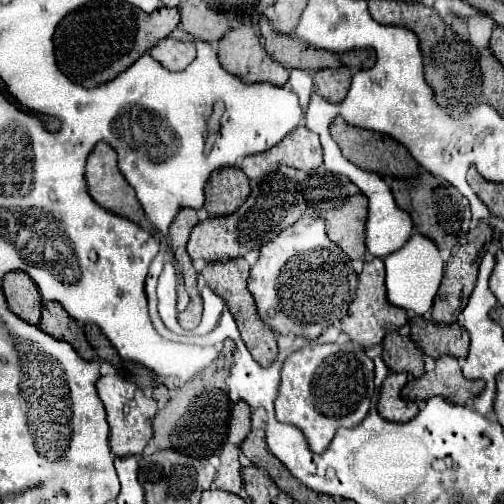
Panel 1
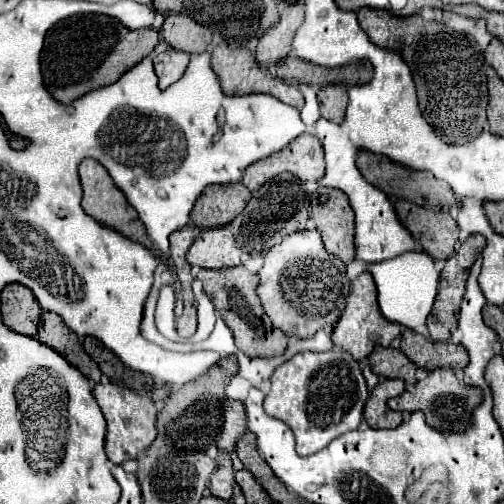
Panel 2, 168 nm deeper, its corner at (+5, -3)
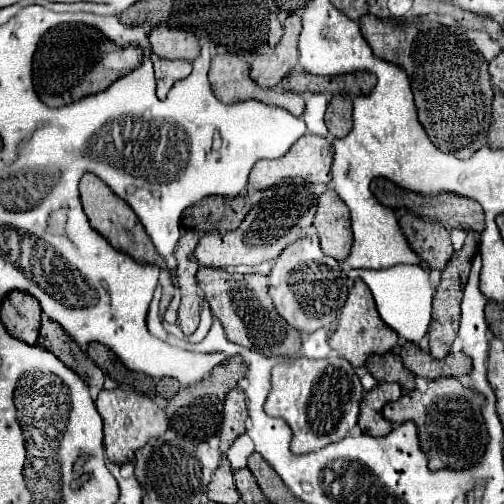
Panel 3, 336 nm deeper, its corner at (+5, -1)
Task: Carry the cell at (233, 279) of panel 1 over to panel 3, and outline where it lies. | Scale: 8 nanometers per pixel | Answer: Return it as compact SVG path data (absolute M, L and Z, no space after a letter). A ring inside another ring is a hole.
M200 268L198 286L212 314L222 322L228 340L234 344L258 350L264 356L294 356L300 352L300 334L274 310L268 296L268 278L264 274L230 274L220 268Z

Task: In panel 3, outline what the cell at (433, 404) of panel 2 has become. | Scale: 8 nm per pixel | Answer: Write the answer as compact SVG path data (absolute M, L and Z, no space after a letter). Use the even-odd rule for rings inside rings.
M434 378L428 380L426 392L410 390L400 396L400 400L394 400L386 404L384 416L390 422L402 424L406 420L414 420L420 434L420 446L426 450L430 458L430 470L438 468L468 468L478 462L478 458L484 452L486 444L486 428L482 418L482 406L484 396L476 390L470 390L458 382L458 378Z

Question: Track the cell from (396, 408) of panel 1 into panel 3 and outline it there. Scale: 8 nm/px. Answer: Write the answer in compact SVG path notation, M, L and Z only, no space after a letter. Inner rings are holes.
M380 382L370 392L364 394L360 404L358 426L370 436L386 436L392 430L392 422L388 422L382 414L386 402L398 400L402 388L396 382Z

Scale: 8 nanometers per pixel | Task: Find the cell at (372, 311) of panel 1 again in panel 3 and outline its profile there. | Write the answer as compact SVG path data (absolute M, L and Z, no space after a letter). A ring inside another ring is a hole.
M360 278L354 282L354 286L352 286L352 290L348 294L348 300L346 300L344 308L340 310L338 318L340 318L340 326L332 334L330 346L340 356L350 360L350 364L354 364L354 366L362 366L370 354L384 354L384 352L388 352L398 342L398 334L392 332L392 328L388 328L382 322L382 318L376 312L376 304L374 304L372 292L368 290L368 286Z

